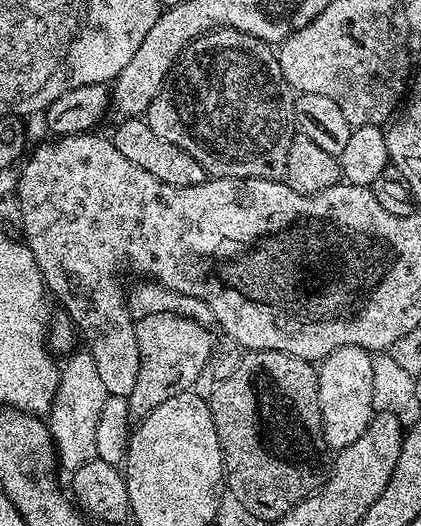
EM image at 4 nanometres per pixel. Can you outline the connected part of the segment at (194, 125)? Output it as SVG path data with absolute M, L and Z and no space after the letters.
M220 27L214 31L208 31L207 34L194 39L179 56L179 62L173 68L173 74L169 82L164 86L161 94L156 97L149 105L146 116L149 129L157 133L157 137L165 137L177 149L185 149L193 161L197 161L207 171L208 176L217 179L264 179L273 181L274 179L282 180L287 174L285 165L289 162L289 145L297 133L295 125L295 95L291 86L285 81L281 73L279 56L268 44L261 43L259 40L249 37L240 31L234 31L232 27Z

